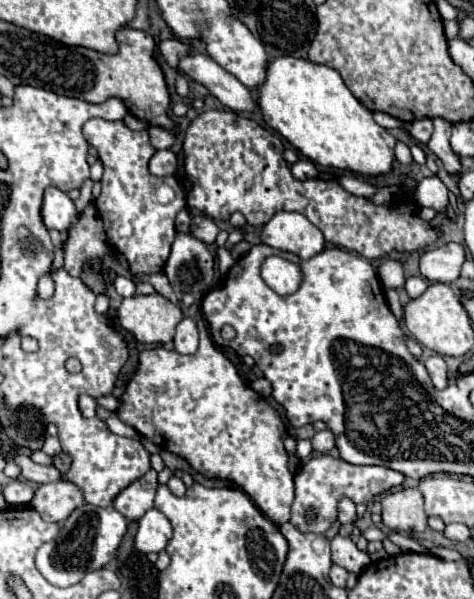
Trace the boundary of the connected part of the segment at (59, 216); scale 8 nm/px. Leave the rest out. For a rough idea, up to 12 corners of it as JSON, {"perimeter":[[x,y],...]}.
{"perimeter":[[47,187],[41,219],[53,231],[67,231],[77,209],[67,193]]}

